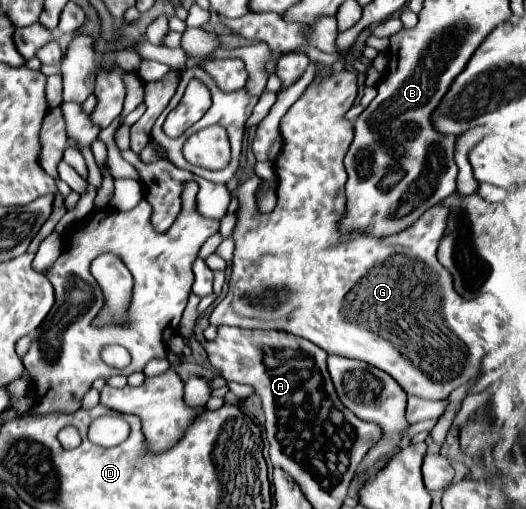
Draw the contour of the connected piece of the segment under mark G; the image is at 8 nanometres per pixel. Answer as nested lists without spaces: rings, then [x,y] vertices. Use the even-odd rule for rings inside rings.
[[[317,63],[317,73],[315,79],[309,83],[309,87],[305,89],[305,93],[289,107],[289,111],[283,115],[279,131],[281,131],[281,139],[283,139],[283,153],[275,159],[273,167],[277,173],[277,205],[271,213],[259,213],[257,205],[255,205],[255,189],[259,185],[259,177],[253,175],[249,177],[245,183],[241,183],[237,189],[233,189],[231,193],[237,197],[239,207],[237,207],[237,223],[233,227],[231,239],[235,241],[235,253],[233,253],[233,273],[231,273],[231,281],[229,281],[229,295],[227,299],[223,299],[211,313],[211,325],[233,325],[233,327],[249,327],[249,329],[279,329],[279,331],[287,331],[291,335],[299,335],[303,339],[309,339],[311,343],[319,345],[323,351],[327,351],[329,355],[343,355],[349,359],[359,359],[365,361],[385,373],[389,373],[407,395],[417,395],[423,399],[447,399],[451,391],[455,391],[457,387],[465,385],[467,381],[475,379],[481,373],[481,359],[493,349],[499,347],[503,343],[503,335],[501,335],[501,307],[495,305],[491,295],[481,295],[477,299],[463,299],[459,297],[459,293],[455,293],[453,289],[453,277],[451,273],[437,261],[437,245],[445,233],[447,227],[447,219],[449,219],[449,209],[445,205],[433,205],[431,209],[427,209],[427,213],[423,213],[423,217],[419,217],[419,221],[415,221],[415,225],[409,225],[403,233],[395,233],[391,237],[371,237],[369,233],[341,233],[339,231],[339,221],[345,213],[345,181],[347,181],[347,173],[343,167],[343,157],[353,141],[353,123],[345,119],[345,113],[351,109],[353,101],[357,97],[357,75],[353,71],[333,71],[329,65],[325,63]]]

